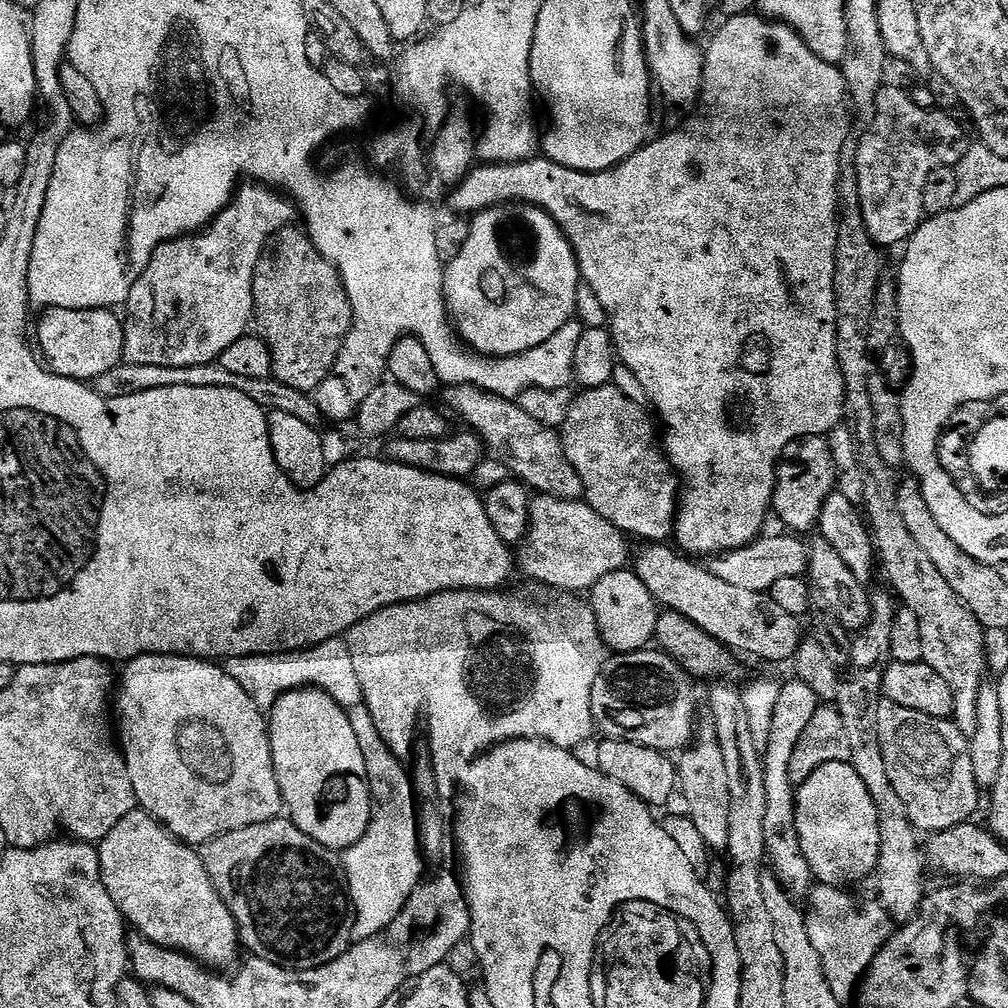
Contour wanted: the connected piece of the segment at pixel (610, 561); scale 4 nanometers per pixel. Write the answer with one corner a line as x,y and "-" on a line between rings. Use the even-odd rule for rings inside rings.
540,494
528,505
528,534
518,548
518,568
530,579
564,592
560,594
587,593
606,574
629,567
628,543
625,532
606,522
583,499
560,500

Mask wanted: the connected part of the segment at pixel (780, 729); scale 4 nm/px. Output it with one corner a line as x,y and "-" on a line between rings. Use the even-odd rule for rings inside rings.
792,678
790,682
781,683
781,693
774,705
774,720
771,723
770,738
764,757
764,777
766,778
766,815
764,815
764,837
766,837
766,864
793,898
807,897
814,887
814,877
810,870
810,862
806,862
806,854
802,854
802,838
798,838
798,818
796,817
796,789
797,785
790,782
790,757
798,747
798,738
802,738
806,726
810,726
810,718
822,707
822,701
806,686
806,682

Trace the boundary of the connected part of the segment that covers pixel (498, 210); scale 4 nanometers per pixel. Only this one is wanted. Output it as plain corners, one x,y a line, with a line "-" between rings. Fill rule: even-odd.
509,202
496,204
492,208
487,208
485,212
477,212
471,217
470,238
466,238
466,246
462,246
462,254
458,254
458,258
454,258
444,270
444,301
460,339
471,351
478,352
482,356
513,356
522,354
534,346
542,346
546,338
558,334
558,330
562,330
562,326
566,326
566,322
576,316
576,295
581,283
576,255
560,227
554,222
554,218
550,218
550,214
534,207
533,204

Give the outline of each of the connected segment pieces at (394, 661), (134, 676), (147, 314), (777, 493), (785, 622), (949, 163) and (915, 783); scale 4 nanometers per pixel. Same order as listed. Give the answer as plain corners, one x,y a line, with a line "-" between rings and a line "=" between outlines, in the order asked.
504,590
439,592
424,600
411,600
408,604
395,604
378,610
367,616
360,624
355,624
351,632
347,633
346,643
350,650
350,658
354,658
354,670
358,673
358,682
362,682
359,695
362,697
362,703
369,708
382,740
395,756
411,757
412,743
416,740
416,727
419,726
420,715
424,712
425,718
428,719
428,744
432,747
432,752
430,751
432,768
436,771
436,779
441,782
452,780
455,776
457,779
476,757
484,755
489,748
495,748
496,745
504,744
508,740
545,740
559,748
576,750
579,749
579,744
586,743
591,736
594,736
592,691
606,659
606,645
600,636
598,622
591,607
587,603
579,604
576,601
579,599
564,598
561,599
564,600
561,604
552,604
547,608
544,604
527,604
516,596
507,596
506,593
=
139,656
123,665
124,677
118,680
118,700
120,696
120,720
118,716
118,744
124,753
124,761
130,770
130,782
134,782
136,803
154,819
160,821
172,835
189,846
203,846
216,836
234,830
242,830
246,826
254,826
258,822
277,819
284,808
284,799
278,790
278,778
274,774
274,758
270,750
268,722
260,707
230,678
230,674
219,663
201,660
194,656
=
244,182
237,187
232,199
207,228
159,244
150,258
150,266
142,270
123,313
124,360
138,366
202,366
219,361
226,346
234,346
253,323
254,274
264,243
283,228
293,227
298,209
287,195
259,182
=
828,436
807,437
799,448
796,464
784,462
779,465
771,511
788,527
785,529
796,534
805,534
804,532
810,531
811,528
813,531
819,525
822,506
829,494
837,487
838,473
834,454
828,445
=
648,542
634,556
636,577
642,586
646,586
646,590
650,590
661,609
682,614
682,618
690,618
698,630
706,630
710,638
725,644
733,653
749,652
772,664
791,661
795,657
802,639
801,621
797,617
786,614
786,610
782,610
782,606
778,606
769,593
730,586
730,582
722,582
722,578
715,576
711,567
704,565
703,568
700,565
703,563
693,562
675,547
672,549
668,546
664,542
=
885,86
876,99
876,113
867,121
865,128
868,129
864,136
859,137
860,145
856,151
858,198
866,230
876,247
881,250
892,248
895,244
903,245
911,240
926,216
922,206
922,186
926,186
926,178
939,168
955,168
968,149
969,141
964,140
964,132
955,120
957,117
943,110
929,108
915,104
900,88
=
881,699
878,706
878,742
882,746
882,758
886,762
886,774
890,774
890,786
894,786
894,791
898,793
898,798
902,798
902,806
906,806
906,814
910,822
916,829
924,834
935,834
945,832
948,828
953,828
959,824
967,824
973,819
976,807
980,804
982,790
976,785
974,778
974,766
970,762
970,750
968,749
969,737
962,734
962,730
955,722
955,719
949,718
930,718
930,714
918,714
918,710
908,710
905,706
895,705
890,700

